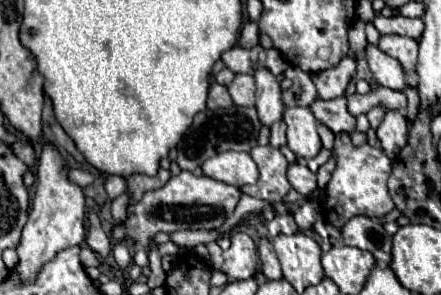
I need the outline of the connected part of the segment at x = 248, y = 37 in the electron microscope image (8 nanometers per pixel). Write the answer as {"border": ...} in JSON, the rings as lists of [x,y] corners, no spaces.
{"border":[[[247,20],[243,24],[243,30],[241,30],[241,38],[239,38],[239,46],[241,48],[253,48],[259,44],[259,30],[257,30],[257,22],[251,22]]]}

